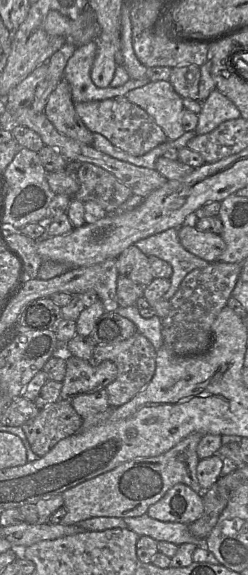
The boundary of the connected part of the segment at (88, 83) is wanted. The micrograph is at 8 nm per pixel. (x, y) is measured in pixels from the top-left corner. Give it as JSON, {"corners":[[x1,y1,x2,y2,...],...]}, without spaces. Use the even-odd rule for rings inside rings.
{"corners":[[95,40,78,46,66,64,64,79,70,85,74,103,101,101,125,96,129,91,150,82,148,77,145,77,138,80,129,79,125,84,118,87,97,87,91,79,91,68,96,51,97,43]]}

